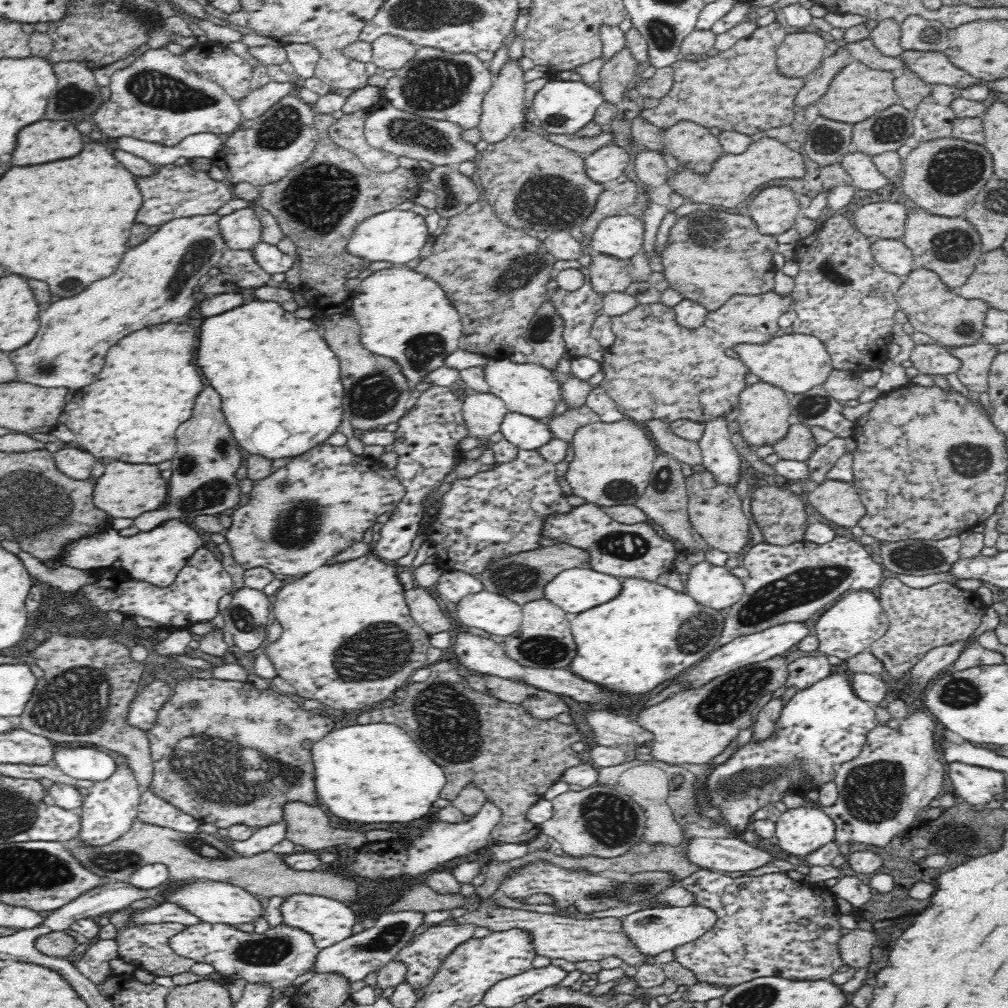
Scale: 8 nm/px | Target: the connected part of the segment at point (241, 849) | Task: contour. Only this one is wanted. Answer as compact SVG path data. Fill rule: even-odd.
M271 824L267 827L255 828L254 834L246 840L235 840L231 847L240 856L254 856L260 852L268 852L275 844L286 839L287 824Z

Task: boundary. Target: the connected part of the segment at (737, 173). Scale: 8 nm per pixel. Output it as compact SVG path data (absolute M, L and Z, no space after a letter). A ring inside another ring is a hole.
M763 137L753 142L740 154L724 154L712 165L706 174L696 173L690 169L679 168L669 176L666 182L674 193L683 196L687 202L711 204L714 208L725 206L736 208L746 202L762 184L778 178L802 178L806 174L804 160L799 151L790 149L786 143Z

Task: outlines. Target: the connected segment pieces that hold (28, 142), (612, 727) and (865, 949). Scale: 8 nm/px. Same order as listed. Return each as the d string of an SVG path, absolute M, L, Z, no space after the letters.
M40 120L20 130L16 150L12 154L14 166L32 166L72 158L82 150L82 134L72 122Z
M592 710L586 714L586 722L594 732L594 740L600 746L612 744L642 744L652 740L652 732L642 728L628 716L620 716L607 710Z
M860 928L842 936L842 939L838 942L838 951L843 964L855 969L870 966L874 936L874 932L866 932L866 930Z

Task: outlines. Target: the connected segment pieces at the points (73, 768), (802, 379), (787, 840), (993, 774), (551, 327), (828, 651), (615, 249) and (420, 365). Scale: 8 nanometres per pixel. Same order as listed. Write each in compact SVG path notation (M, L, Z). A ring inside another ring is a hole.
M88 744L56 745L52 763L76 780L92 782L109 779L117 769L116 763L107 752Z
M779 333L764 344L736 344L736 354L759 380L786 393L802 394L823 384L832 372L833 362L819 337L810 334Z
M802 806L788 809L775 822L775 842L794 856L808 856L835 840L834 821L819 808Z
M948 763L946 769L955 796L973 805L984 806L1007 789L1005 773L996 770L964 763Z
M547 299L540 304L527 328L527 339L532 352L515 352L508 359L519 364L538 363L554 371L564 352L567 352L563 339L564 321L556 307Z
M852 591L844 594L837 602L826 610L815 622L814 632L819 640L817 650L830 657L846 660L860 652L886 634L889 618L884 613L874 591Z
M626 213L609 216L598 224L590 237L590 252L631 259L643 250L644 223L639 217Z
M406 266L384 268L368 276L352 300L352 314L362 326L364 348L394 358L412 386L445 365L445 358L459 349L463 333L461 316L440 284ZM418 330L428 332L418 340Z

